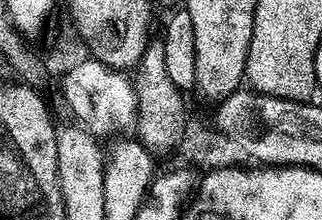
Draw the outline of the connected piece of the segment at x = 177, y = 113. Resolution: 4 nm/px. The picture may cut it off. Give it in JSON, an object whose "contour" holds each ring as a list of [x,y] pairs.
{"contour":[[[160,39],[150,40],[131,80],[137,96],[136,140],[154,155],[165,153],[168,149],[176,150],[187,124],[185,101],[181,98],[184,97],[182,90],[177,89],[167,75],[167,66],[163,60],[163,43]]]}

